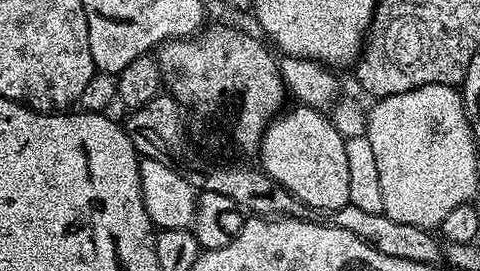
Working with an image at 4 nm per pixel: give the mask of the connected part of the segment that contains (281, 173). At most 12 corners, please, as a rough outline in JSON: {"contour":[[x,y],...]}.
{"contour":[[326,112],[270,121],[261,171],[329,214],[350,203],[346,142]]}

